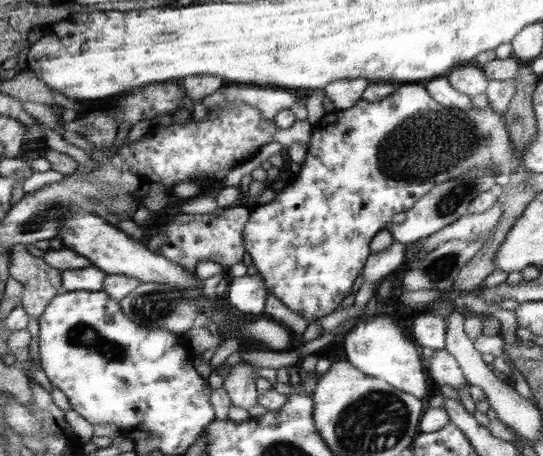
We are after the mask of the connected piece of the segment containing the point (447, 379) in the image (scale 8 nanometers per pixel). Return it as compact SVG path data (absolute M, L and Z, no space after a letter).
M445 348L435 350L426 361L428 362L430 378L436 384L440 386L446 384L446 386L452 386L457 391L469 384L457 360Z

